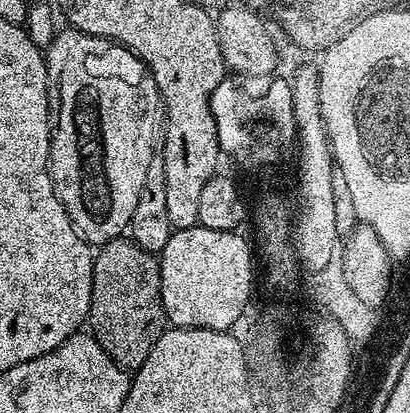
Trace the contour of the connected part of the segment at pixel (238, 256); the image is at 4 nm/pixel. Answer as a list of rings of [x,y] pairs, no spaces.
[[[202,226],[194,228],[181,228],[172,231],[169,242],[165,242],[162,252],[158,253],[159,273],[161,274],[161,298],[165,306],[165,314],[168,321],[177,328],[204,328],[205,330],[221,330],[226,332],[234,329],[234,324],[243,316],[243,311],[247,308],[247,303],[251,300],[251,254],[253,258],[253,248],[243,236],[239,236],[238,231],[222,232],[221,230],[209,230]]]

